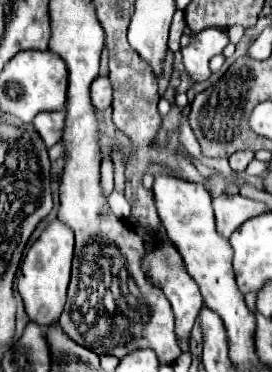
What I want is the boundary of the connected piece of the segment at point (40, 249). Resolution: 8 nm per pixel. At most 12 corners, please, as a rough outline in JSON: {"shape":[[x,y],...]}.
{"shape":[[50,222],[18,276],[26,314],[60,318],[70,282],[74,232]]}

